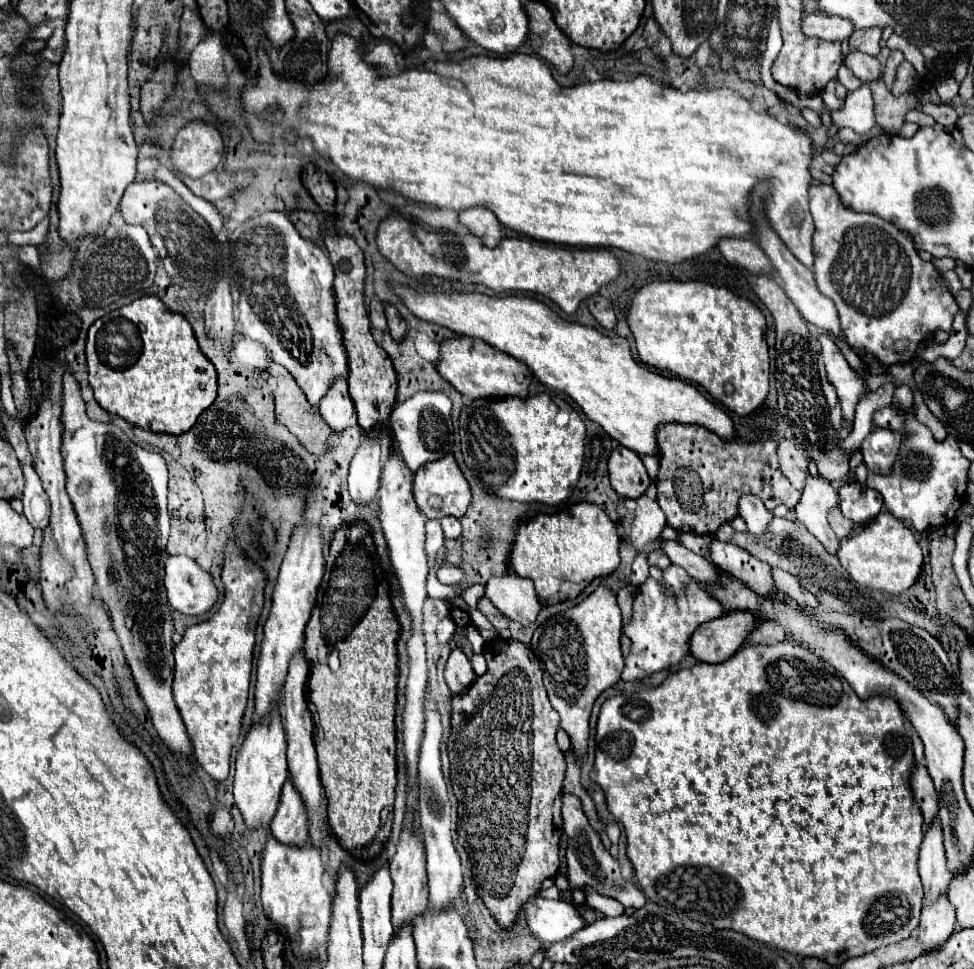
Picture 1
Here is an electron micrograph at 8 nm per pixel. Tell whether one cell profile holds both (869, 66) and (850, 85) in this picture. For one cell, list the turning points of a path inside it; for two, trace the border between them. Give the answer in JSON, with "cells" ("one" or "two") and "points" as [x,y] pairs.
{"cells":"two","points":[[845,61],[845,64],[852,71],[852,73],[854,73],[854,75],[858,79],[864,82]]}

